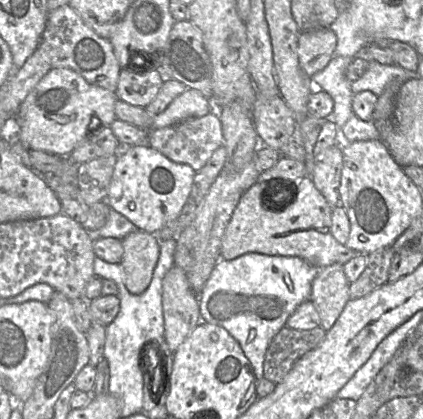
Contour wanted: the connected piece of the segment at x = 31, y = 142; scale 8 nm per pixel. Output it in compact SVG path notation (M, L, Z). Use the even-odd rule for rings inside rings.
M67 68L51 69L32 91L25 97L18 108L16 119L20 125L20 143L29 150L44 151L58 156L68 156L73 149L88 135L92 119L97 119L104 127L115 121L115 92L88 83L81 75ZM60 117L68 117L67 123L60 123Z

